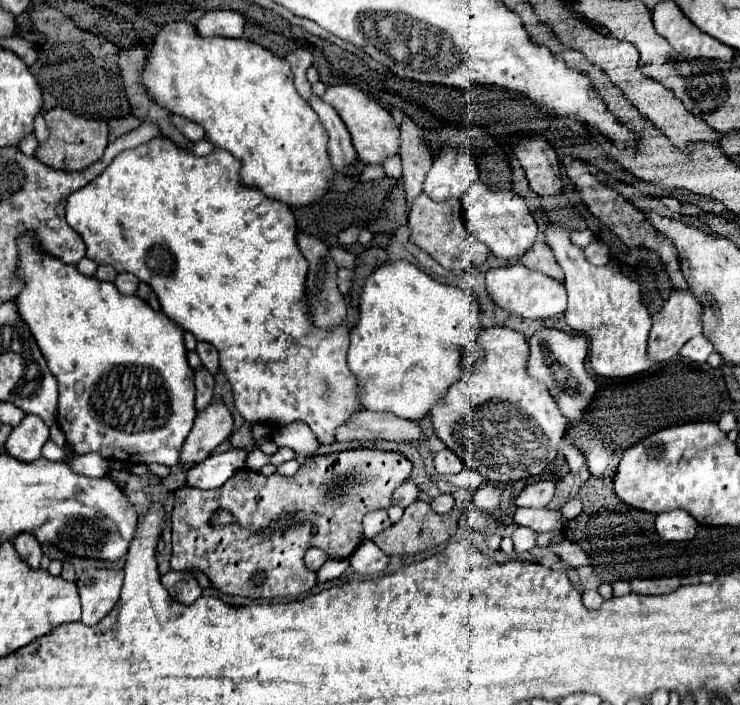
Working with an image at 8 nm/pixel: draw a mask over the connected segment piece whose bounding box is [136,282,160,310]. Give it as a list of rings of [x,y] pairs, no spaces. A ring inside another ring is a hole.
[[[140,282],[140,284],[138,284],[138,290],[136,290],[136,296],[142,298],[146,304],[150,304],[154,310],[160,310],[160,302],[158,302],[154,290],[152,290],[148,284],[142,284],[142,282]]]

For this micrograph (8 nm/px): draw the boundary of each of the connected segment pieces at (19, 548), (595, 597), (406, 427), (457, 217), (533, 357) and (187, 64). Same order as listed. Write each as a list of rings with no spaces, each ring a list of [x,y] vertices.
[[[20,534],[14,538],[14,548],[18,552],[18,556],[30,566],[30,568],[38,568],[40,560],[42,560],[42,548],[38,546],[36,538],[32,538],[32,534]]]
[[[586,590],[586,592],[582,594],[582,600],[584,600],[584,606],[586,606],[586,608],[590,608],[590,610],[600,608],[600,604],[604,602],[604,600],[602,600],[602,596],[598,594],[598,590]]]
[[[364,410],[364,414],[356,414],[348,426],[340,426],[336,430],[336,440],[398,440],[398,442],[420,442],[426,440],[422,428],[414,420],[400,418],[388,412],[372,412]]]
[[[424,192],[418,194],[408,214],[408,228],[410,228],[410,242],[422,248],[428,256],[432,256],[440,266],[448,270],[456,270],[456,268],[466,270],[466,268],[480,266],[486,262],[488,248],[478,238],[474,238],[464,226],[462,202],[458,198],[434,202]]]
[[[540,328],[530,338],[528,372],[536,380],[540,380],[548,386],[560,412],[570,420],[570,424],[576,424],[582,420],[584,412],[588,410],[588,406],[594,400],[594,394],[598,390],[598,384],[586,372],[586,352],[588,352],[588,344],[586,344],[584,336],[570,336],[562,330]]]
[[[172,22],[160,30],[154,44],[150,46],[142,84],[160,106],[168,108],[172,114],[198,122],[214,146],[228,150],[240,160],[242,186],[256,186],[266,198],[294,206],[318,202],[330,190],[336,170],[328,156],[328,136],[324,138],[326,130],[320,124],[318,114],[294,88],[288,62],[274,56],[264,46],[248,40],[200,38],[192,24]]]

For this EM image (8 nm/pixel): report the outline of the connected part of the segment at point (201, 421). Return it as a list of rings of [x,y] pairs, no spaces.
[[[222,400],[210,404],[204,412],[200,412],[194,420],[194,428],[188,434],[182,452],[180,452],[180,464],[198,464],[200,460],[208,458],[212,450],[224,442],[234,426],[234,418],[228,412]]]

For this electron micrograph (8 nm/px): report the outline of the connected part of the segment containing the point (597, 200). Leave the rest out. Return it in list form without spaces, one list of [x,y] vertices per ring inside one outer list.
[[[566,156],[566,158],[564,158],[564,166],[566,166],[566,174],[568,174],[570,182],[572,182],[574,188],[580,192],[580,196],[582,196],[584,204],[588,206],[588,210],[590,210],[596,218],[600,218],[624,244],[628,244],[628,246],[646,246],[646,248],[658,252],[658,254],[662,256],[664,264],[666,264],[666,272],[668,272],[668,276],[670,276],[670,280],[672,280],[672,284],[674,284],[678,290],[688,290],[688,282],[684,280],[682,270],[680,270],[680,256],[678,256],[676,246],[648,222],[648,218],[644,216],[644,212],[640,212],[638,208],[634,208],[622,194],[618,194],[618,192],[614,192],[612,188],[608,188],[606,184],[598,182],[596,176],[592,176],[590,170],[586,168],[586,164],[582,164],[580,160],[574,160],[574,158]]]

